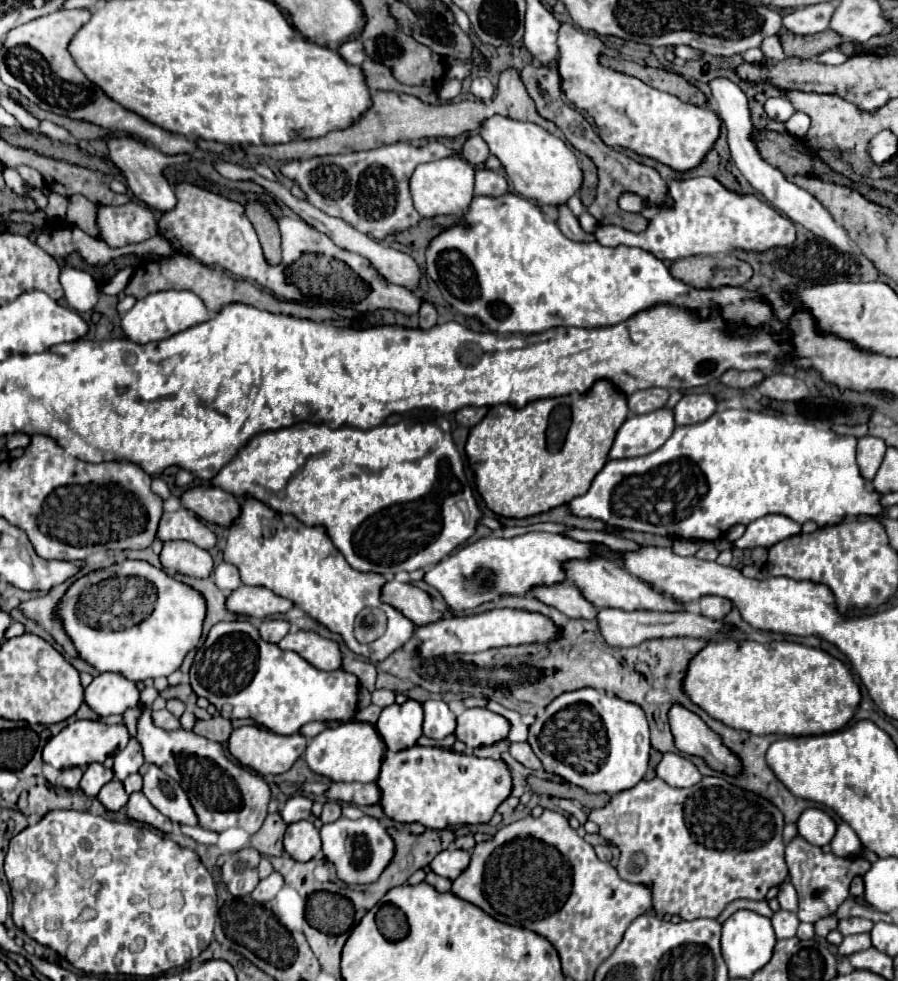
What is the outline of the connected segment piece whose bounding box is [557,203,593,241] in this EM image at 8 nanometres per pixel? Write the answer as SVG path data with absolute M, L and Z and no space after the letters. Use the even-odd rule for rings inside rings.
M563 203L563 205L557 205L557 211L559 211L557 225L559 225L559 229L561 229L569 239L575 239L575 241L591 241L591 239L593 239L591 233L585 233L585 231L579 227L577 217L571 213L571 209L569 209L565 203Z

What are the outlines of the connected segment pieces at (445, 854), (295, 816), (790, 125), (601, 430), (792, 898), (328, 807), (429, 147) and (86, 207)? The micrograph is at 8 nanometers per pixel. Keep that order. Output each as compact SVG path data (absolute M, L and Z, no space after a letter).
M447 849L447 851L441 851L431 863L431 871L441 875L441 877L447 877L447 879L457 879L469 865L469 851L463 851L463 849Z
M293 795L287 799L287 803L281 807L279 815L281 819L291 825L295 821L301 821L301 819L309 819L311 817L311 805L313 801L305 795Z
M795 113L787 123L785 123L787 131L795 137L805 137L807 129L809 129L809 117L805 113Z
M597 381L589 393L581 395L581 397L553 397L553 399L539 399L535 403L529 403L525 405L523 409L515 409L515 407L509 407L509 405L497 405L497 407L489 407L487 415L483 417L481 423L477 423L471 433L469 433L469 439L467 439L467 445L465 445L465 453L467 453L467 461L469 461L469 467L471 471L475 473L475 485L477 485L477 491L479 495L483 497L485 505L499 517L507 517L507 519L525 519L525 517L531 517L531 515L539 515L539 513L545 513L549 509L555 509L559 505L565 505L569 503L573 497L579 497L579 495L585 495L593 477L601 471L601 467L605 465L607 461L607 453L613 445L613 439L615 439L615 433L617 429L623 425L623 421L627 419L627 399L623 393L619 393L609 381Z
M785 881L785 883L781 883L781 885L779 885L777 899L779 899L781 909L797 911L797 893L795 893L795 887L793 887L789 881Z
M327 801L325 805L323 805L323 813L321 813L321 821L323 823L333 823L333 821L337 821L341 817L341 805L337 803L337 801Z
M437 139L427 141L421 147L399 141L371 151L289 161L281 167L281 173L301 185L311 205L315 205L327 215L335 215L351 223L351 227L355 227L357 231L363 231L365 235L371 235L377 241L383 241L385 237L407 231L421 221L421 215L413 207L409 179L417 165L445 157L461 155L445 147Z
M73 195L69 199L69 223L77 225L91 237L99 237L99 227L97 227L97 211L99 205L91 203L89 199L83 199L83 195Z

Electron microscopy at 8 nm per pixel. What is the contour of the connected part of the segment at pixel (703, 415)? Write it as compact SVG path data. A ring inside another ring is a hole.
M683 395L675 405L675 423L677 425L693 425L709 419L717 411L717 401L711 395Z

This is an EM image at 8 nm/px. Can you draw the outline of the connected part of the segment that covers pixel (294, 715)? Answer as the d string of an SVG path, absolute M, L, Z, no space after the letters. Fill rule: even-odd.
M221 621L213 625L207 641L195 655L189 677L193 693L197 697L205 697L219 713L227 711L229 719L251 717L279 735L293 735L301 729L301 725L311 721L351 721L357 713L359 679L355 675L343 669L329 673L315 669L295 651L281 651L275 643L263 641L249 621Z

